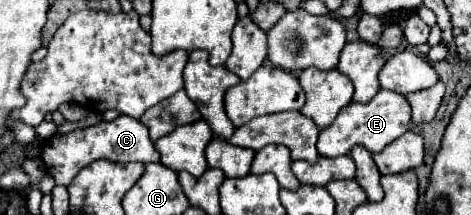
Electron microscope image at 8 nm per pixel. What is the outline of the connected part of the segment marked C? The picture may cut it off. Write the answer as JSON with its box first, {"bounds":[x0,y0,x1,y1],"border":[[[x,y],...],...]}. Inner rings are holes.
{"bounds":[41,116,159,186],"border":[[[119,116],[113,122],[99,122],[89,128],[77,128],[59,138],[49,138],[41,158],[45,170],[55,178],[55,182],[69,186],[77,172],[95,160],[107,158],[111,162],[159,162],[159,152],[155,150],[147,128],[139,120],[131,116]]]}

